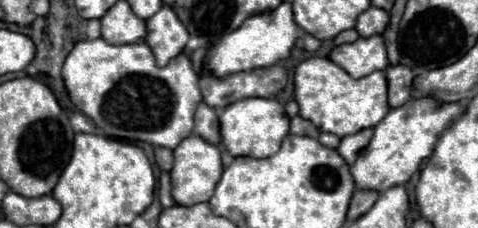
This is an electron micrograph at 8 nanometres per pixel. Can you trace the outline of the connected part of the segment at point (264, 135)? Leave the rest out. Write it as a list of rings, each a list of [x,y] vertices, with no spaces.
[[[244,98],[224,108],[220,114],[220,134],[226,150],[236,156],[268,158],[280,150],[284,136],[288,134],[290,118],[284,112],[284,106],[274,98]]]

